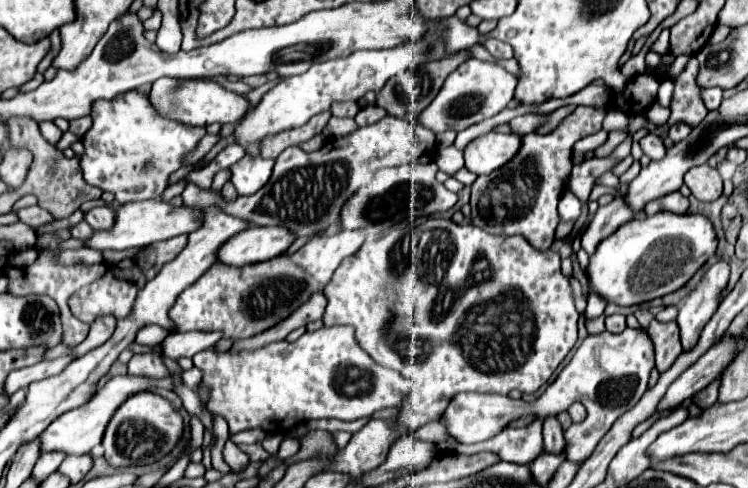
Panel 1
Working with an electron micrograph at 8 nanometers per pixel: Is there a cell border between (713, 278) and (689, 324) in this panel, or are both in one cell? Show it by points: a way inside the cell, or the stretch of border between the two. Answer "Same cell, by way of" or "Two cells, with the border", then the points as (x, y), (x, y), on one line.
Same cell, by way of (698, 296), (686, 323)

